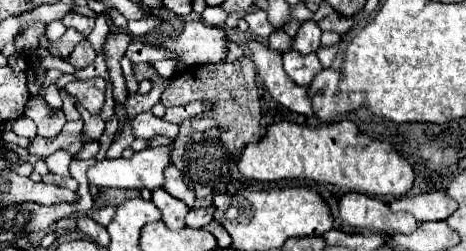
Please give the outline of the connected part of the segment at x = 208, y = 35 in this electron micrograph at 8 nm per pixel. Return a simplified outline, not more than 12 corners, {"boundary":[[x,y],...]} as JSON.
{"boundary":[[189,20],[163,48],[191,66],[225,60],[223,26]]}

